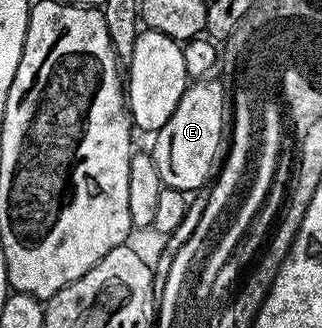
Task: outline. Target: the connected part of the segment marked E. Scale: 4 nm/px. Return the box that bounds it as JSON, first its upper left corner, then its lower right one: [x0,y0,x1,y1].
[153,78,228,194]

